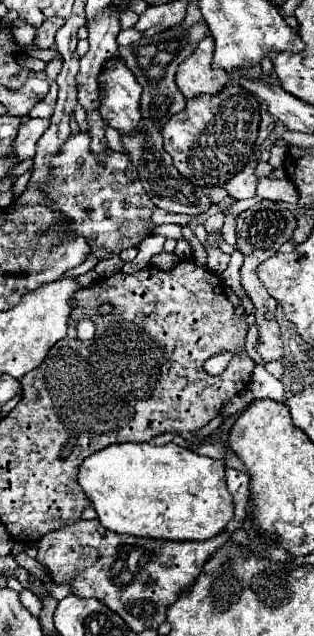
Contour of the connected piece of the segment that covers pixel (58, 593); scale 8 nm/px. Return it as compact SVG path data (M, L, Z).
M49 581L45 584L45 587L48 594L53 596L57 601L71 594L71 586L69 584L57 585L53 581Z

